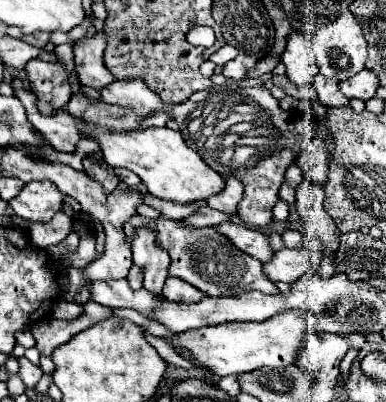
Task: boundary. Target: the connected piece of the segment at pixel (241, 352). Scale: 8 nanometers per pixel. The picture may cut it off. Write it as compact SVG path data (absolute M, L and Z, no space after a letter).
M298 310L280 314L278 318L270 318L268 322L226 322L216 326L204 326L196 330L186 330L166 338L166 342L174 348L176 354L190 352L192 362L220 378L230 374L244 374L258 368L282 368L294 364L294 354L302 350L302 342L316 334L314 332L316 318L310 314L298 314Z

